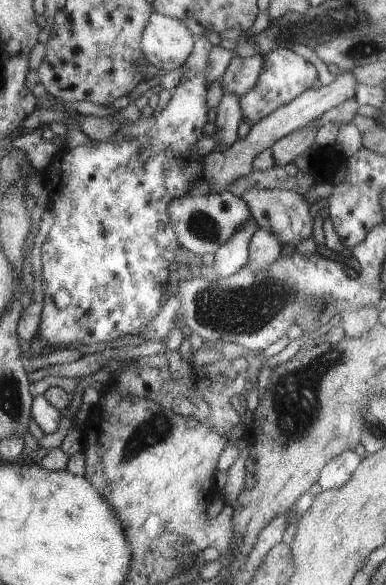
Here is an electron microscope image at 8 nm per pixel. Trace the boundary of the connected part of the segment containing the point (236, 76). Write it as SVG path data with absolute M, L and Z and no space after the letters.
M262 55L233 57L228 69L220 77L223 92L228 91L239 96L248 94L248 91L255 89L265 66Z

